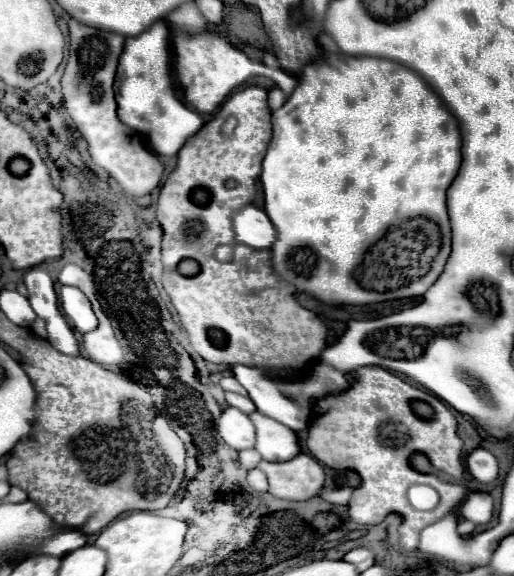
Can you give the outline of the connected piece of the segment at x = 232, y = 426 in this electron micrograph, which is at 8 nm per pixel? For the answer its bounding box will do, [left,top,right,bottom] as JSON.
[216,407,254,451]

